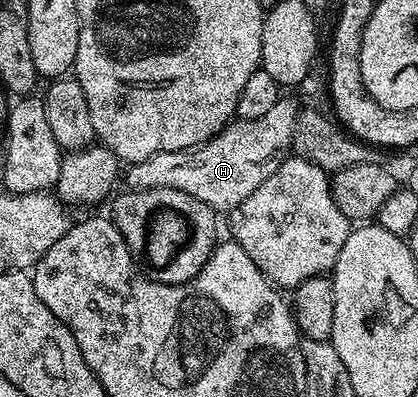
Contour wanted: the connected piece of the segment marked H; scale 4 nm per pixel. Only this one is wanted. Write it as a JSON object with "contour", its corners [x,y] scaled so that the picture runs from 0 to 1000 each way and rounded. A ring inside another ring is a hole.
{"contour":[[[675,247],[622,297],[560,300],[490,363],[426,383],[361,388],[361,398],[306,416],[306,471],[318,479],[438,479],[438,489],[457,489],[457,499],[495,509],[512,534],[545,539],[581,509],[581,499],[600,499],[600,489],[610,489],[610,479],[620,479],[620,469],[629,469],[629,458],[639,458],[639,448],[648,448],[648,438],[658,438],[694,390],[713,280],[715,262]]]}

